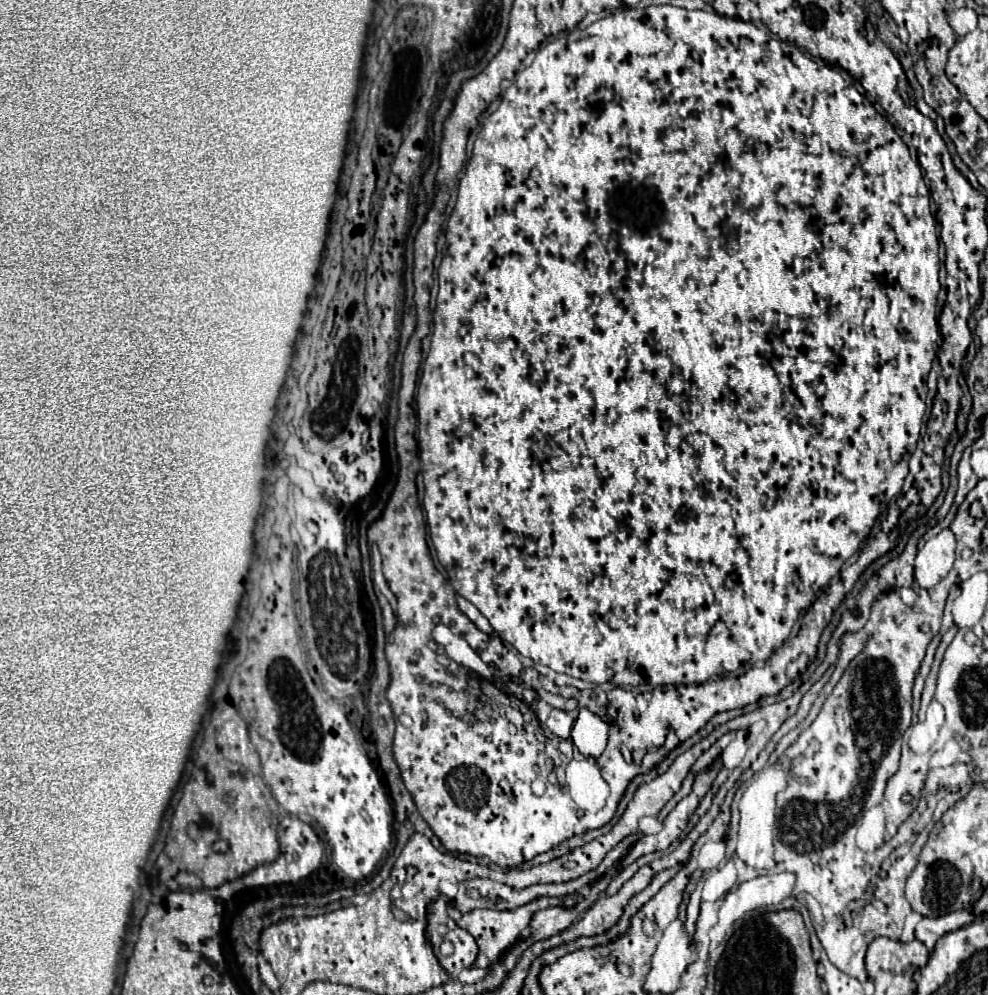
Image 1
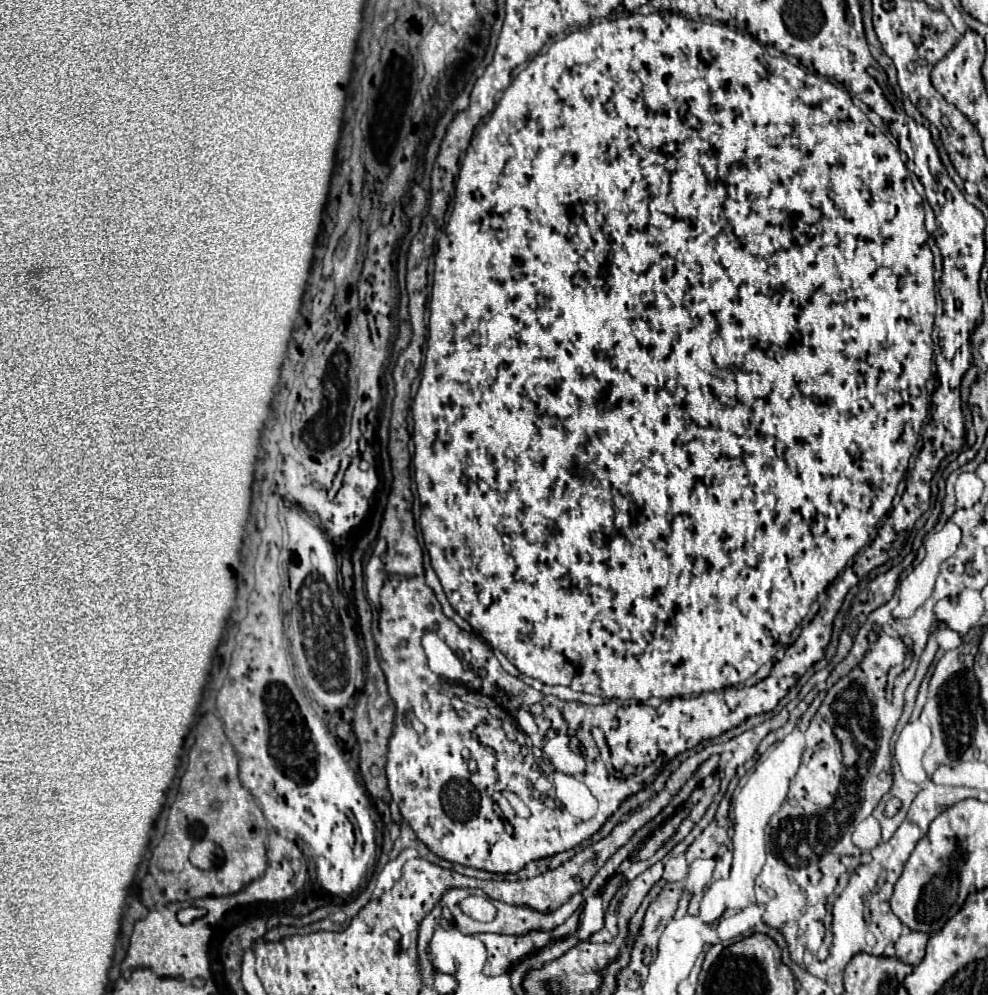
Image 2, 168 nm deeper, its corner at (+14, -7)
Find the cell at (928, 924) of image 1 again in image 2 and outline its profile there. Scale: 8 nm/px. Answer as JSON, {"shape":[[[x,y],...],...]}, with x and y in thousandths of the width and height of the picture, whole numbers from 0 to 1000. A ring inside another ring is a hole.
{"shape":[[[916,936],[906,948],[906,962],[914,968],[928,970],[936,962],[936,950],[940,946],[940,938],[932,936]]]}

